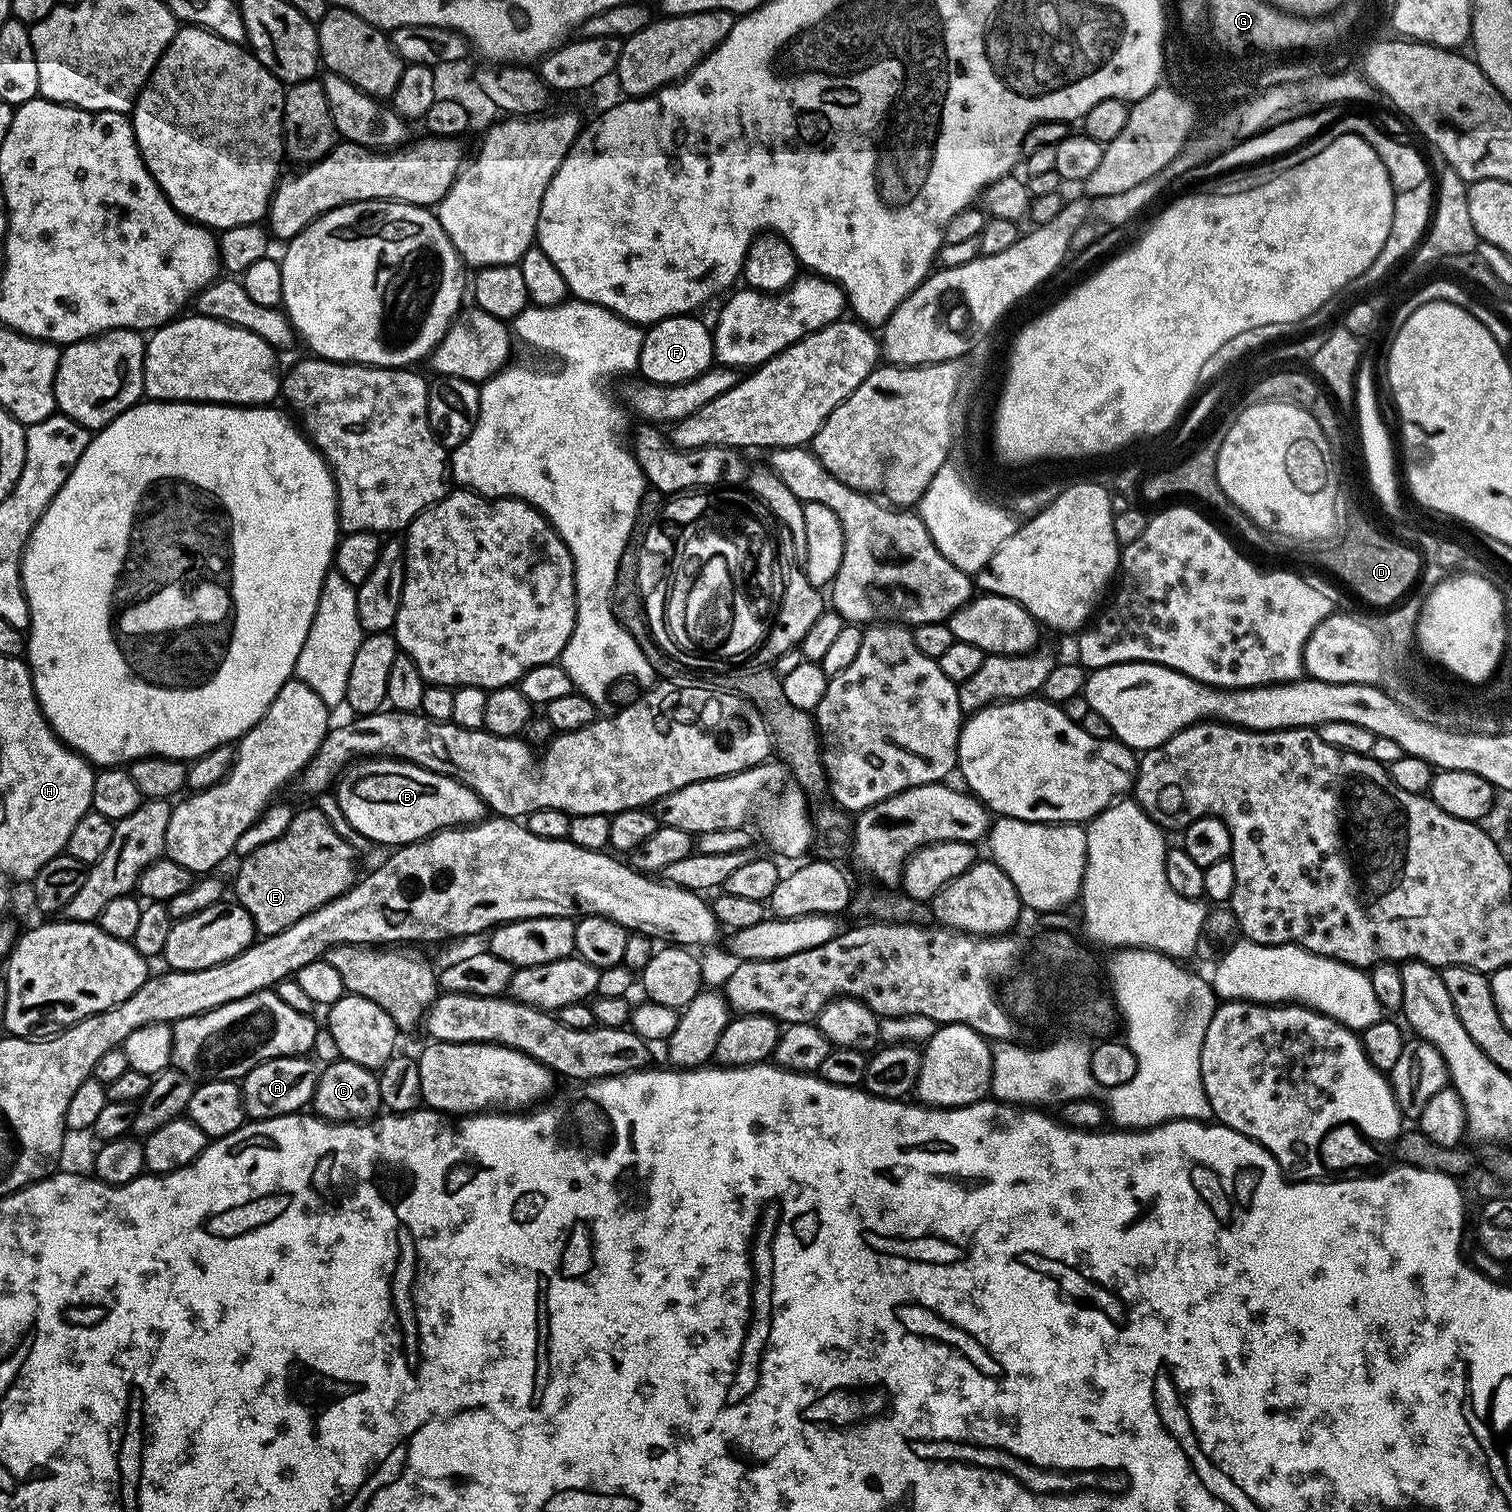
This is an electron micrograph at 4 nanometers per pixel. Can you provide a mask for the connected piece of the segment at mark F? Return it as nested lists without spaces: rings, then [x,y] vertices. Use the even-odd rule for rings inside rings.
[[[695,315],[668,316],[665,320],[659,320],[651,325],[644,333],[642,342],[642,354],[640,355],[639,375],[650,384],[681,384],[698,378],[707,368],[713,367],[714,357],[712,354],[712,334],[709,325],[695,320]]]

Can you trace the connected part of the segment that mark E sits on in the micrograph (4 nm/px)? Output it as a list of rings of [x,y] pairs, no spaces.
[[[319,807],[304,808],[293,815],[290,826],[286,826],[286,834],[282,838],[274,838],[274,842],[266,842],[266,846],[258,846],[250,855],[239,862],[240,869],[236,872],[235,903],[241,904],[250,914],[257,933],[261,937],[273,936],[298,922],[306,914],[318,910],[323,904],[329,904],[344,892],[350,891],[358,879],[356,872],[356,852],[353,845],[344,840],[334,830],[334,826],[322,814]]]

